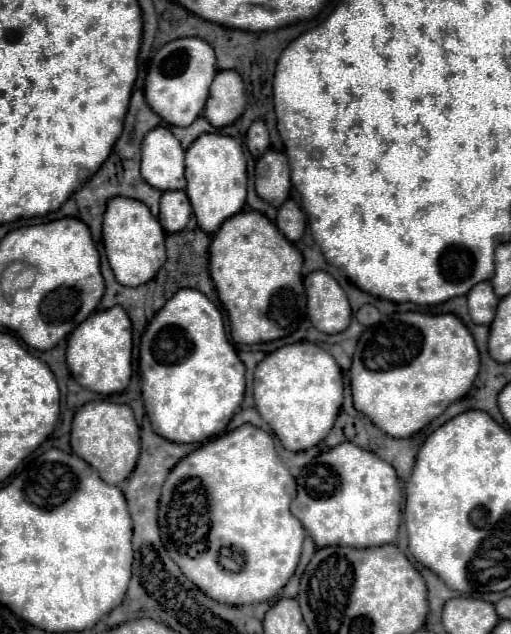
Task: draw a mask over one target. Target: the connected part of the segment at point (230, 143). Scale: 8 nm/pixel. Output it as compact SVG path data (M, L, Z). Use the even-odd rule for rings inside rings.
M203 133L185 153L185 177L185 193L191 201L197 223L205 233L217 233L219 225L227 217L243 211L247 199L247 165L243 149L233 137L221 133Z

